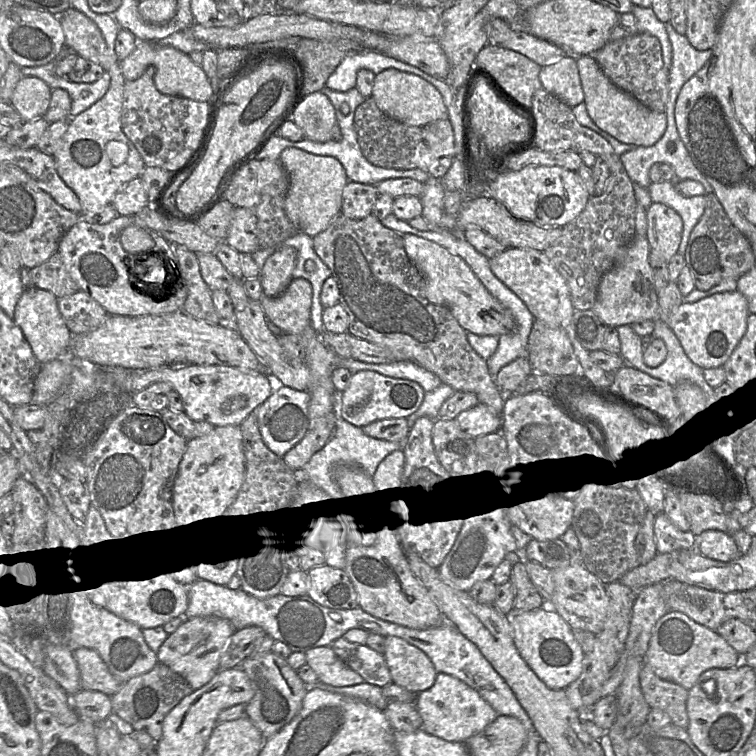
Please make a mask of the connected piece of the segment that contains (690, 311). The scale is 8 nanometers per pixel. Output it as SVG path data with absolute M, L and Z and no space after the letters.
M738 291L713 294L694 303L683 302L668 320L686 356L701 369L721 368L747 330L750 312L746 298Z

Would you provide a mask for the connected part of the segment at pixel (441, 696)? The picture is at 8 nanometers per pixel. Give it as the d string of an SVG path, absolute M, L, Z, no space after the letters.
M438 673L433 686L416 694L415 707L422 719L421 729L445 741L465 743L468 738L482 732L498 717L496 711L479 693L458 678Z

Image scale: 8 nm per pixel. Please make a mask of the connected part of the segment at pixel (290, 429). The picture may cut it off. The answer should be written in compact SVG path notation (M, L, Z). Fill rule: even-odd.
M282 386L278 391L257 407L257 421L264 444L274 454L282 458L305 436L309 427L309 391L296 390Z

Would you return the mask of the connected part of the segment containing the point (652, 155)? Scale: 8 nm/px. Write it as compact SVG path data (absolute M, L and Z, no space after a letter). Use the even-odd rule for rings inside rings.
M671 97L667 101L664 111L667 118L667 127L663 136L652 146L636 147L620 156L621 162L633 182L643 188L648 188L652 183L649 171L656 163L666 163L665 150L668 154L668 144L683 145L679 137L674 114L675 104L671 103Z

